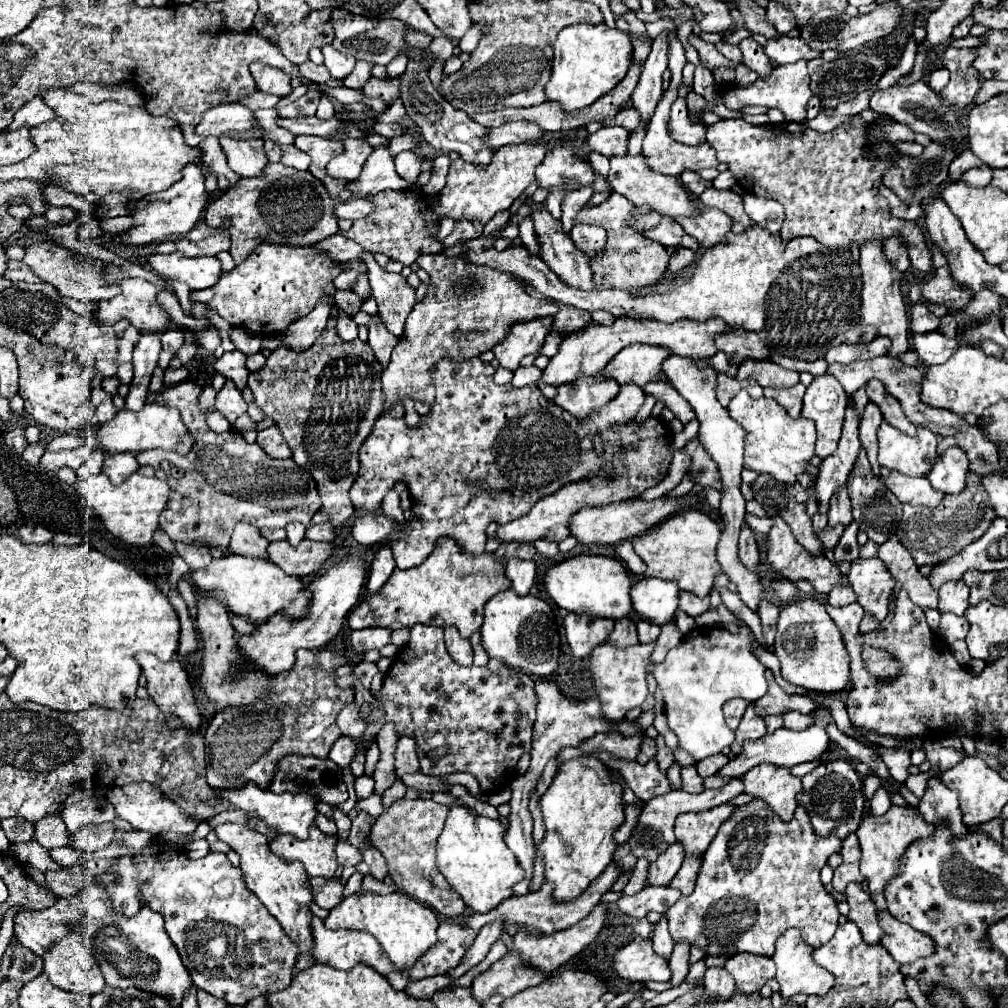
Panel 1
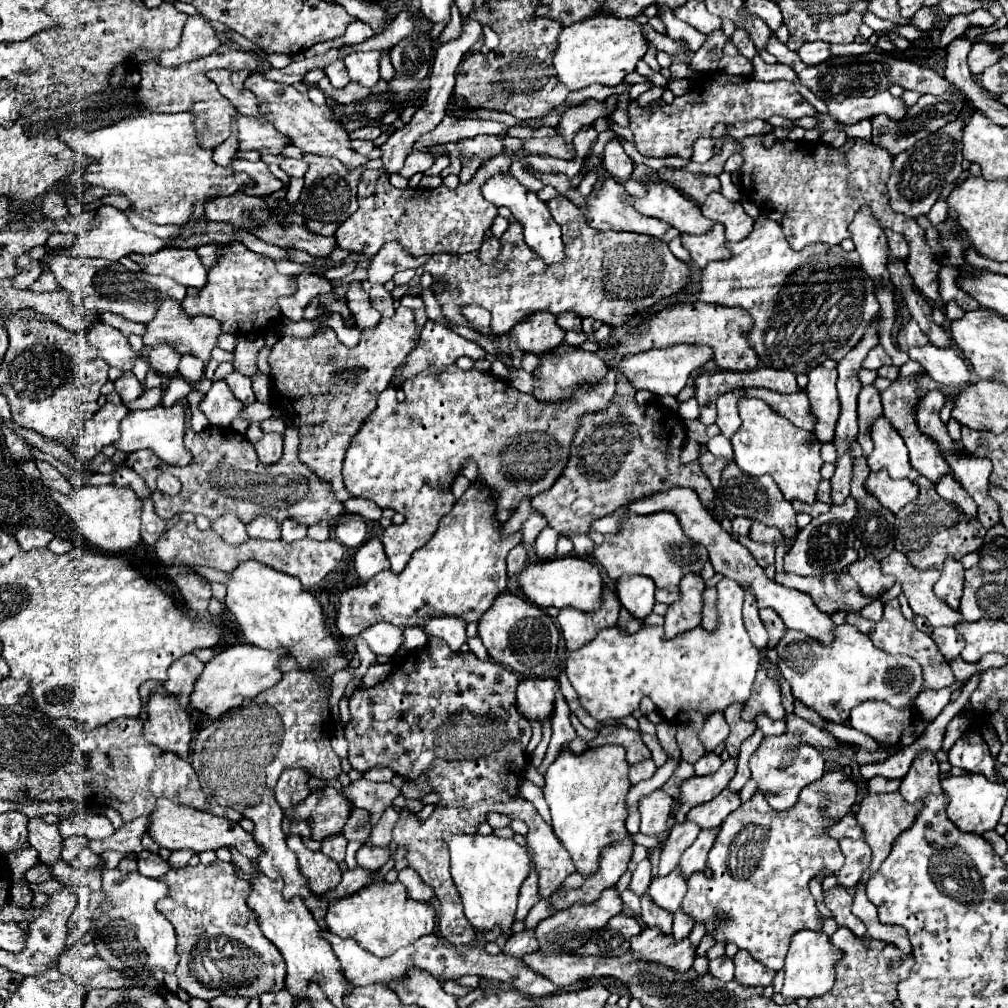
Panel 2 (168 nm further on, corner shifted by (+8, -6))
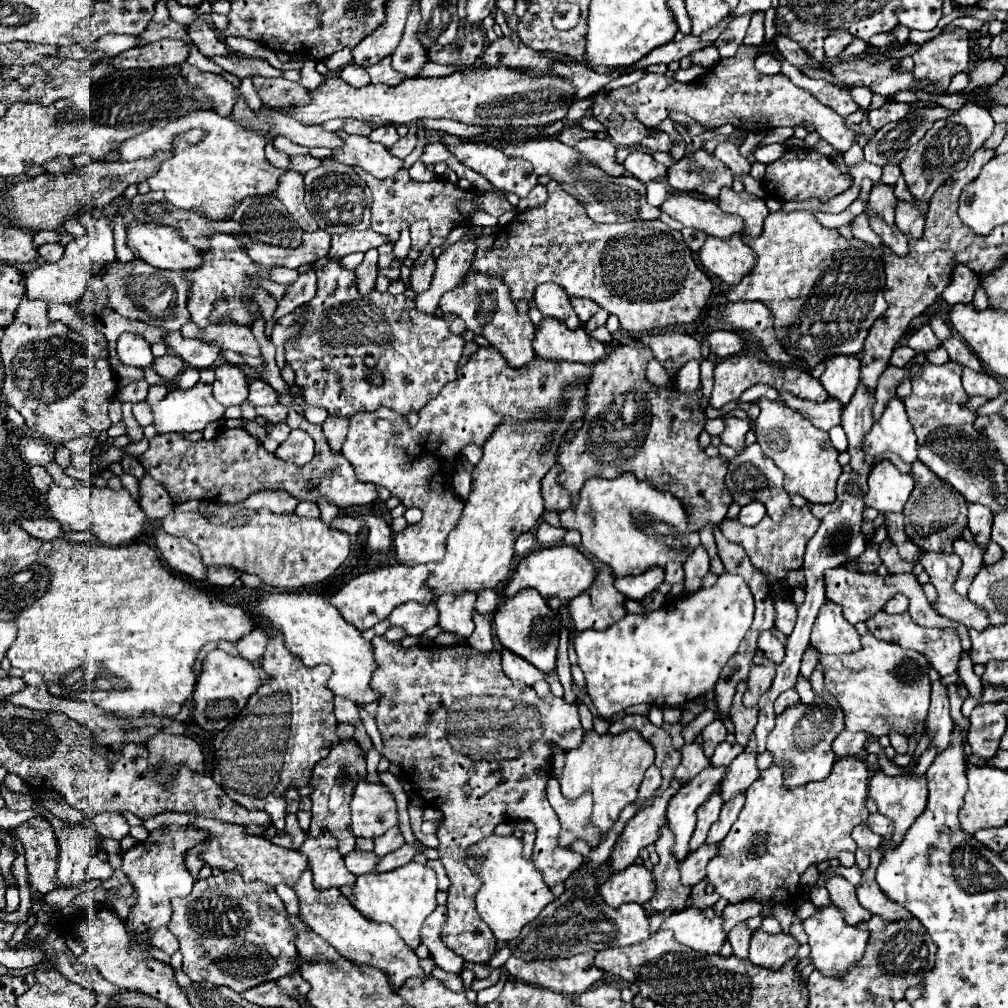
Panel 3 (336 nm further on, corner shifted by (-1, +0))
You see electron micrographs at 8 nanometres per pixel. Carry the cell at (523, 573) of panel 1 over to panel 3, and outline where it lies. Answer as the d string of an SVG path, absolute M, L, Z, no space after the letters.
M533 532L521 534L521 536L517 538L517 542L515 542L515 552L517 552L519 558L527 556L529 552L533 552L533 548L535 548L535 536L533 536Z

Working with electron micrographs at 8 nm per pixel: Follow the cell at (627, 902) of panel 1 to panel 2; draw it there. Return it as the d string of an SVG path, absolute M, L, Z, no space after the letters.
M678 870L670 872L664 878L654 878L648 890L650 900L670 914L674 914L680 908L684 894L686 894L686 880L678 874Z

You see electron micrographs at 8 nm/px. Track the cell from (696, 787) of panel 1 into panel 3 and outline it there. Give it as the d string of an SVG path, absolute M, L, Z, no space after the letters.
M685 744L681 748L681 764L675 770L675 778L681 782L689 782L707 766L709 758L703 754L703 748L699 744Z

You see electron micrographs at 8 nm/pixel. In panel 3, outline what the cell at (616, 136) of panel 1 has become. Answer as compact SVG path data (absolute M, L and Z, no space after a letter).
M631 152L627 160L623 162L625 170L635 176L641 182L651 182L651 180L661 180L667 176L667 166L655 162L647 152Z

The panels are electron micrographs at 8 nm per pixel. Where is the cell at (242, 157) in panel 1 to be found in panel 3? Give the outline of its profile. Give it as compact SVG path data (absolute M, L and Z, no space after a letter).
M289 170L285 176L281 176L281 182L279 182L279 188L277 188L275 196L285 204L285 208L293 216L293 220L305 232L315 232L317 230L317 222L313 220L313 216L309 214L309 210L305 208L305 202L303 202L303 196L305 196L303 174L297 174L297 172Z

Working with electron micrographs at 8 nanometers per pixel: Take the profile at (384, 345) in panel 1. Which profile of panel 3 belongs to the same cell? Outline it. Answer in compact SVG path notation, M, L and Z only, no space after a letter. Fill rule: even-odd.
M367 250L363 262L355 268L359 290L355 284L355 272L341 266L341 260L327 260L319 258L309 264L309 268L317 274L317 294L305 306L301 316L295 320L299 322L301 332L295 338L285 340L285 360L295 372L295 384L301 388L301 396L309 406L321 406L331 416L351 418L357 412L375 412L381 406L393 408L397 414L407 416L409 412L419 412L431 398L439 394L439 390L455 380L457 376L457 362L463 352L463 338L449 332L445 320L437 316L427 316L423 312L415 312L413 298L405 294L381 294L375 288L377 278L377 250ZM407 312L411 316L411 328L401 324L401 314ZM365 358L375 358L375 368L381 376L381 384L371 384L367 380L369 372L365 366Z

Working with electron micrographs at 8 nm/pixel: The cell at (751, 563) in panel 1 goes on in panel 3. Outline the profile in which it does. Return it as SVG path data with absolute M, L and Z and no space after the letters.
M751 502L751 504L745 504L739 512L739 522L745 524L745 526L755 526L757 522L761 522L761 518L765 516L765 508L763 504L759 502Z

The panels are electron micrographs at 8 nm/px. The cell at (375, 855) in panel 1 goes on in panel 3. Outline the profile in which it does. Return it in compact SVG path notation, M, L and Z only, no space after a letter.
M395 826L395 828L387 830L383 836L375 838L375 850L373 850L373 852L375 852L377 856L385 856L385 854L401 848L403 844L405 844L405 838L403 838L401 830Z

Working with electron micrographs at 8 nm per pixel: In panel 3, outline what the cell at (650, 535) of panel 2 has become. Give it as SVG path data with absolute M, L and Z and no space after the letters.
M631 474L619 478L591 478L579 492L579 500L559 512L565 530L577 528L585 552L611 566L613 576L641 574L651 566L661 566L669 560L683 562L701 542L697 532L687 530L683 504L671 494L663 494L647 482L639 482Z

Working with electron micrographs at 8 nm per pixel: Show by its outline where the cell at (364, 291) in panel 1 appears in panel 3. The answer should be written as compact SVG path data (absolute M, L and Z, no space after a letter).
M425 220L411 224L411 250L421 252L429 244L429 240L431 240L431 230Z

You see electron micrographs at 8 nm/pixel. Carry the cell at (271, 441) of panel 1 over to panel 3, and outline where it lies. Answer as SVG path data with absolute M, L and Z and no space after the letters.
M291 430L289 438L275 452L277 458L281 458L285 462L291 462L291 464L297 464L297 466L303 466L303 464L311 462L313 454L315 454L313 440L303 430Z

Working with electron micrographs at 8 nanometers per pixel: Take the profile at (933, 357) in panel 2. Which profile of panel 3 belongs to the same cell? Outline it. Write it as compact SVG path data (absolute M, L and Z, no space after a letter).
M963 368L963 388L969 396L985 396L987 400L993 400L999 396L1001 388L997 380L985 372L973 372L969 368Z

